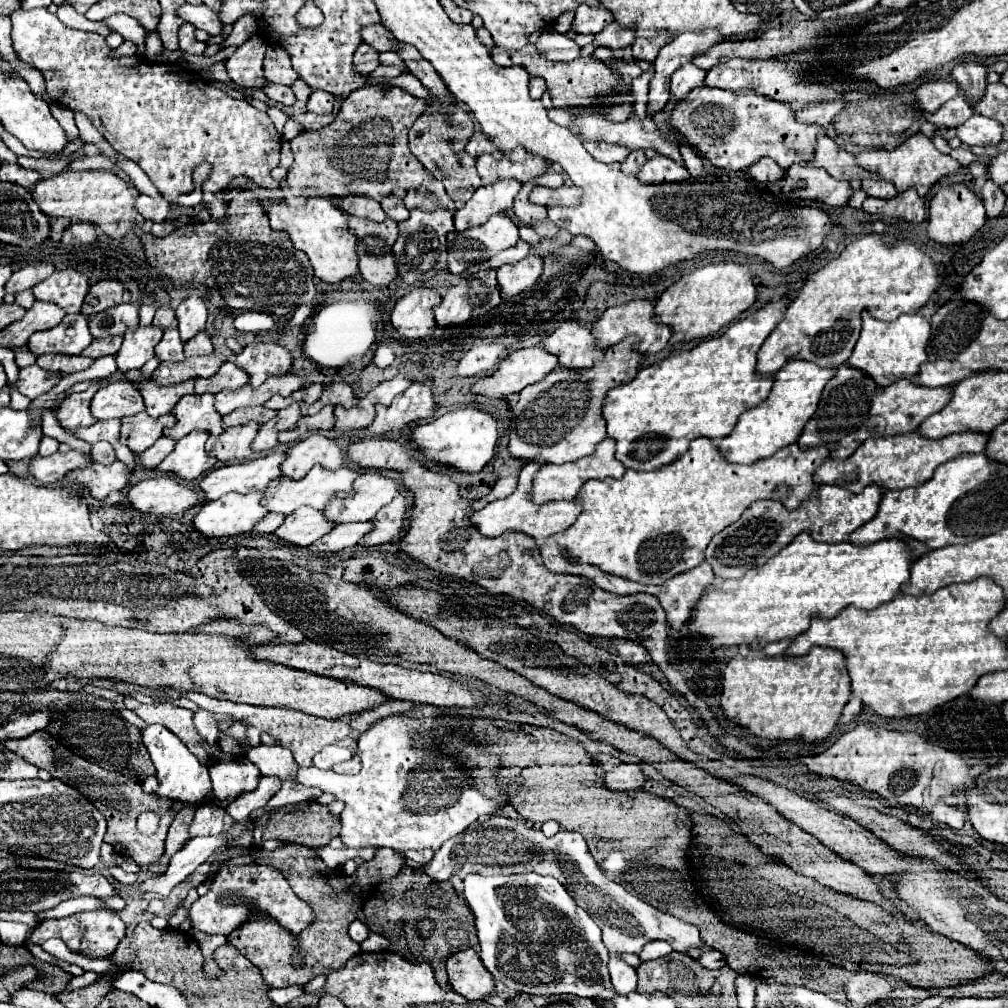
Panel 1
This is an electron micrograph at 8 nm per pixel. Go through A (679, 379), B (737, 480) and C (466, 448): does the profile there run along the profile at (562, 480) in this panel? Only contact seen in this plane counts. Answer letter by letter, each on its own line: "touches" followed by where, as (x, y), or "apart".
A: touches (614, 452)
B: touches (599, 480)
C: apart

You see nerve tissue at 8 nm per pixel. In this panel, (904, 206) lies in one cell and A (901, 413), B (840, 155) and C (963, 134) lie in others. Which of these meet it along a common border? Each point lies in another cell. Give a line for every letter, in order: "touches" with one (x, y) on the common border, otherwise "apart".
A: apart
B: apart
C: apart

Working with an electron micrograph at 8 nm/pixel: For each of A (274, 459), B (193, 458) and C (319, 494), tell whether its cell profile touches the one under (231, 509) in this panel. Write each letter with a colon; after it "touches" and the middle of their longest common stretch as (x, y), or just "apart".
A: touches (232, 491)
B: apart
C: touches (263, 503)

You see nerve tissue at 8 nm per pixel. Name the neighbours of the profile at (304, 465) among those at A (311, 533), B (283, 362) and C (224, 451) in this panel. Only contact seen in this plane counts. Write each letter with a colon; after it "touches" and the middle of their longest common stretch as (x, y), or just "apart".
A: apart
B: apart
C: apart

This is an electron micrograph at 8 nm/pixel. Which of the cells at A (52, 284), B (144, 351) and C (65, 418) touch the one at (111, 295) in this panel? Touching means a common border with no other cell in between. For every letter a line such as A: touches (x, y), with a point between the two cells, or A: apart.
A: touches (84, 298)
B: apart
C: apart

